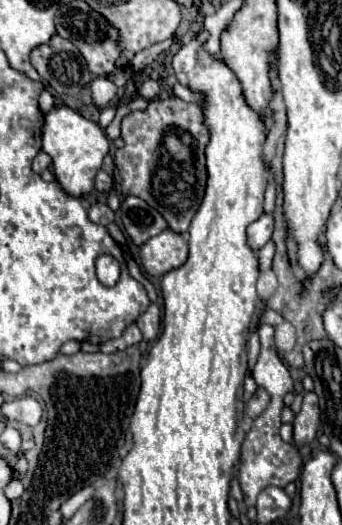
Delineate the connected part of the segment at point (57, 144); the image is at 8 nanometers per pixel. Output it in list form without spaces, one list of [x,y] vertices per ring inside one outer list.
[[[58,107],[44,115],[42,151],[52,157],[52,169],[62,191],[72,197],[84,197],[94,189],[96,171],[102,169],[104,157],[110,153],[110,143],[100,125],[88,121],[70,107]]]

